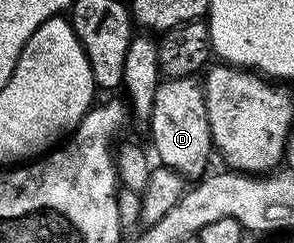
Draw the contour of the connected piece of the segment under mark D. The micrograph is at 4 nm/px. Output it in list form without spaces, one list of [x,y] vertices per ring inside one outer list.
[[[194,77],[169,78],[160,81],[157,96],[153,100],[151,146],[158,161],[175,170],[184,180],[198,180],[208,173],[207,165],[213,155],[213,143],[209,132],[209,116],[205,108],[202,85]]]

